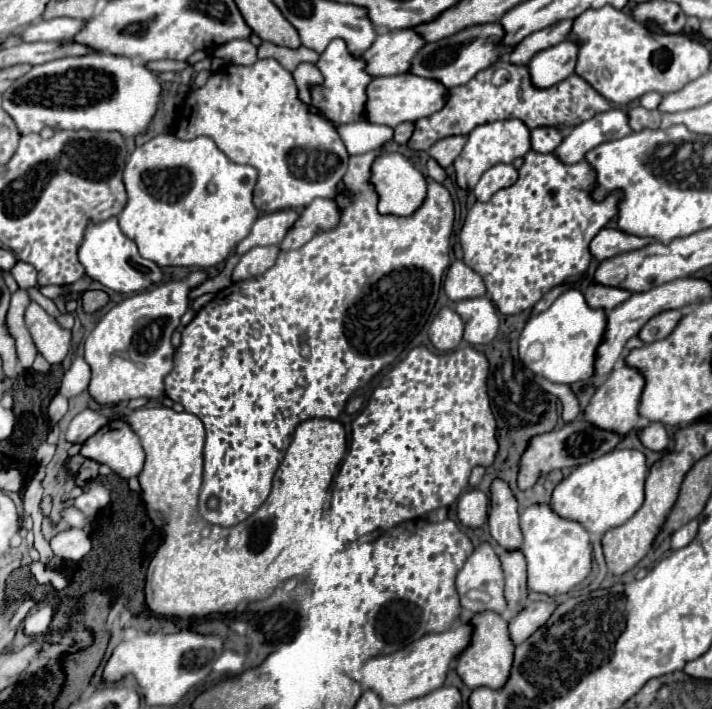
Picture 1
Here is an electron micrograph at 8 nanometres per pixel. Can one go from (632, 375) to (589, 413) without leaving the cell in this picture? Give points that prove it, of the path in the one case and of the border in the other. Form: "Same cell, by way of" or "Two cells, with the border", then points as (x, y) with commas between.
Same cell, by way of (617, 378), (595, 401)

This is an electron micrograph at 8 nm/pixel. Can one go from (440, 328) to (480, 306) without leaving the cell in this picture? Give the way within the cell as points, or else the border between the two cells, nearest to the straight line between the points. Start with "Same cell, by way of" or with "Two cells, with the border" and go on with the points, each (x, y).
Two cells, with the border (453, 306), (454, 310), (459, 314), (459, 317), (462, 317), (464, 323), (464, 333), (462, 338), (463, 343)

